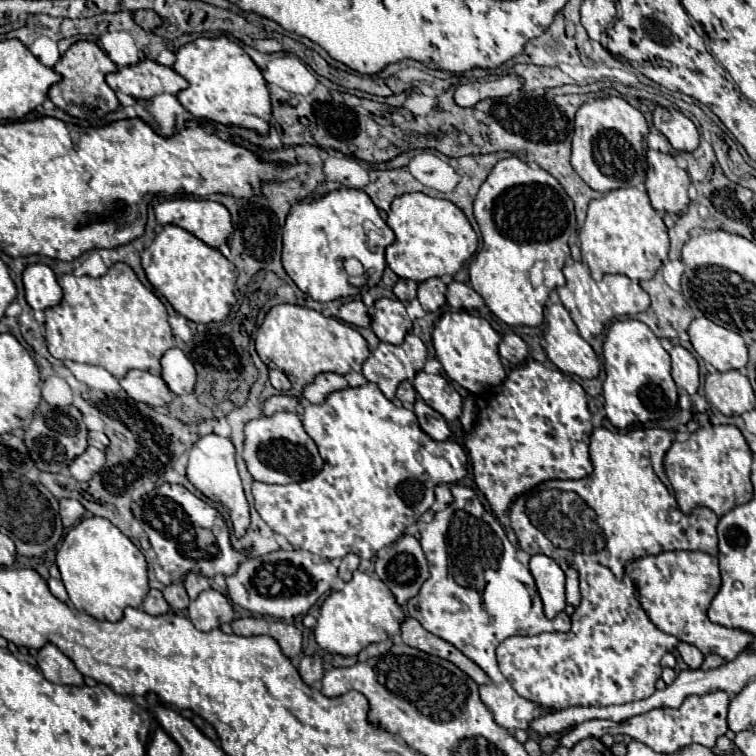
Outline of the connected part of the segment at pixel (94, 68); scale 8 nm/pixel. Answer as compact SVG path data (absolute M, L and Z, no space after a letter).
M87 40L75 42L61 56L61 60L57 62L57 66L53 70L59 72L63 76L63 80L51 88L49 98L57 108L65 110L69 116L73 116L81 122L87 122L87 126L101 126L101 120L119 108L119 100L117 100L115 92L105 82L105 76L109 72L115 72L117 66L95 42L87 42Z

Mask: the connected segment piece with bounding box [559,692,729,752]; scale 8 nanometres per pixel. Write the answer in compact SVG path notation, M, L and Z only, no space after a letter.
M711 692L709 696L689 696L681 708L657 708L647 714L633 716L625 722L611 722L611 720L589 720L583 722L565 734L559 736L561 746L573 748L577 742L585 738L601 738L603 734L627 734L655 752L675 752L677 748L689 746L689 744L703 744L707 748L713 748L717 738L727 732L727 708L729 708L729 696L725 692Z

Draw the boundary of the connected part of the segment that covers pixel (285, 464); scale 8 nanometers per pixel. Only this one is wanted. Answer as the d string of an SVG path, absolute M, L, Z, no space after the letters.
M277 412L273 416L261 416L245 424L245 450L243 460L249 474L257 482L265 484L289 484L305 482L321 472L323 458L319 456L317 444L305 432L301 418L295 412Z

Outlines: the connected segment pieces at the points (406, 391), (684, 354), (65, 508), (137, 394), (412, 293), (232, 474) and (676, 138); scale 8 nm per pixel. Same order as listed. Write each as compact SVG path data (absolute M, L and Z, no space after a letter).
M403 380L401 384L399 384L399 400L403 402L403 404L413 404L415 402L415 388L407 382L407 380Z
M673 346L671 354L671 374L679 388L695 394L699 388L699 364L689 350L683 346Z
M61 500L59 504L61 504L59 514L61 514L61 520L63 520L65 528L75 526L83 518L83 514L85 514L85 508L77 500Z
M131 370L125 378L121 378L121 386L133 400L149 406L167 406L175 396L161 376L145 370Z
M401 278L401 280L395 284L393 292L395 292L395 296L397 296L401 302L409 302L409 300L413 300L413 298L417 296L417 286L419 286L417 282Z
M217 434L201 436L189 452L187 478L203 496L207 496L209 500L219 502L223 506L223 510L231 518L235 534L243 536L247 526L249 526L249 506L247 506L247 498L245 498L243 486L241 486L241 478L239 478L239 472L237 472L237 466L235 466L233 442L229 438L221 438Z
M657 106L653 110L653 124L677 152L693 152L699 146L695 124L675 108Z

